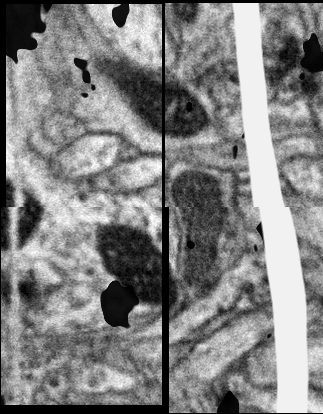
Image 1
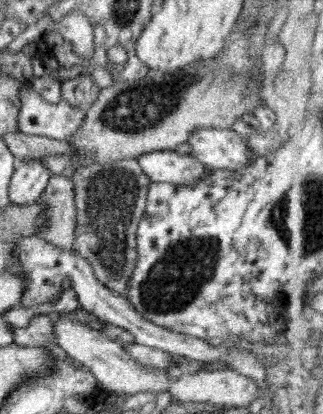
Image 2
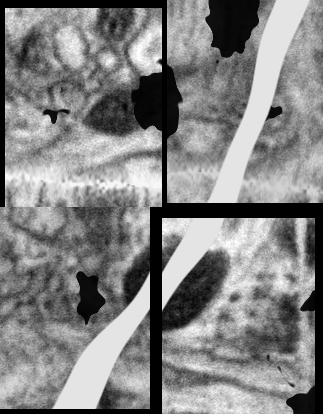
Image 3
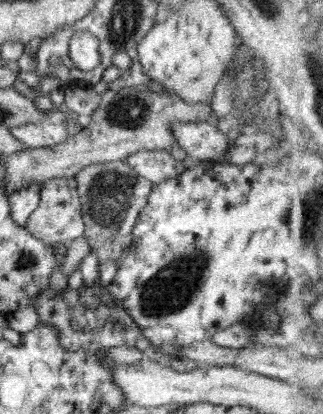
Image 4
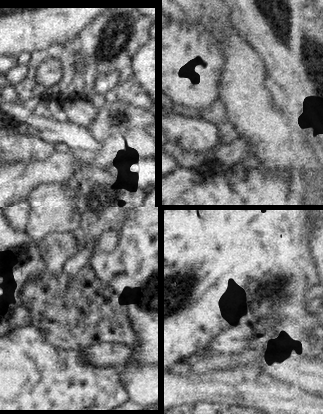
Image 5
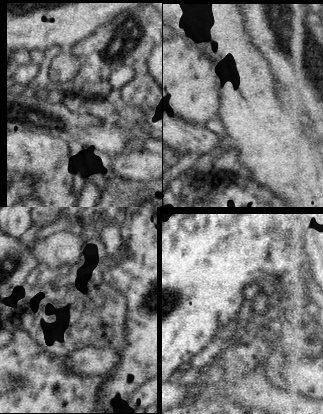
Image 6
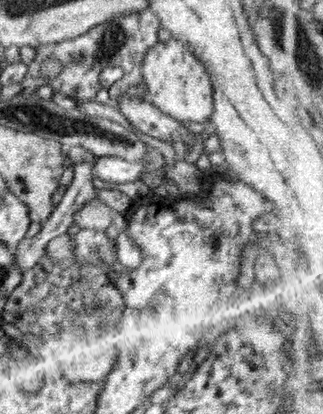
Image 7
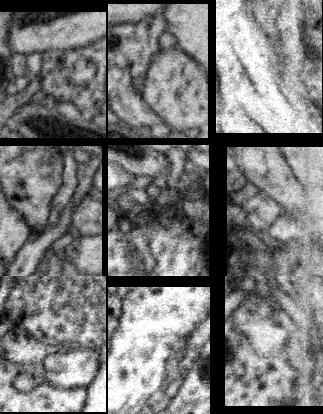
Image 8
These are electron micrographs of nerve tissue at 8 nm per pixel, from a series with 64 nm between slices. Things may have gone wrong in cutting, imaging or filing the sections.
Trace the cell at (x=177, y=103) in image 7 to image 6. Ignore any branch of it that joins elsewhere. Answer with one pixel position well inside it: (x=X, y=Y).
(x=187, y=81)

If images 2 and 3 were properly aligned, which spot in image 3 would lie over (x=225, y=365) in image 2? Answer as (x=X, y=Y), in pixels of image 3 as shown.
(x=225, y=378)

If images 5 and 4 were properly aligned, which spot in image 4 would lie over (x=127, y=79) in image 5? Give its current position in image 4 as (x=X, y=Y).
(x=134, y=71)

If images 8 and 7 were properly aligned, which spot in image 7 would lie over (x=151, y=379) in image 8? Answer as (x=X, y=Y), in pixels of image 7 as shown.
(x=163, y=367)

